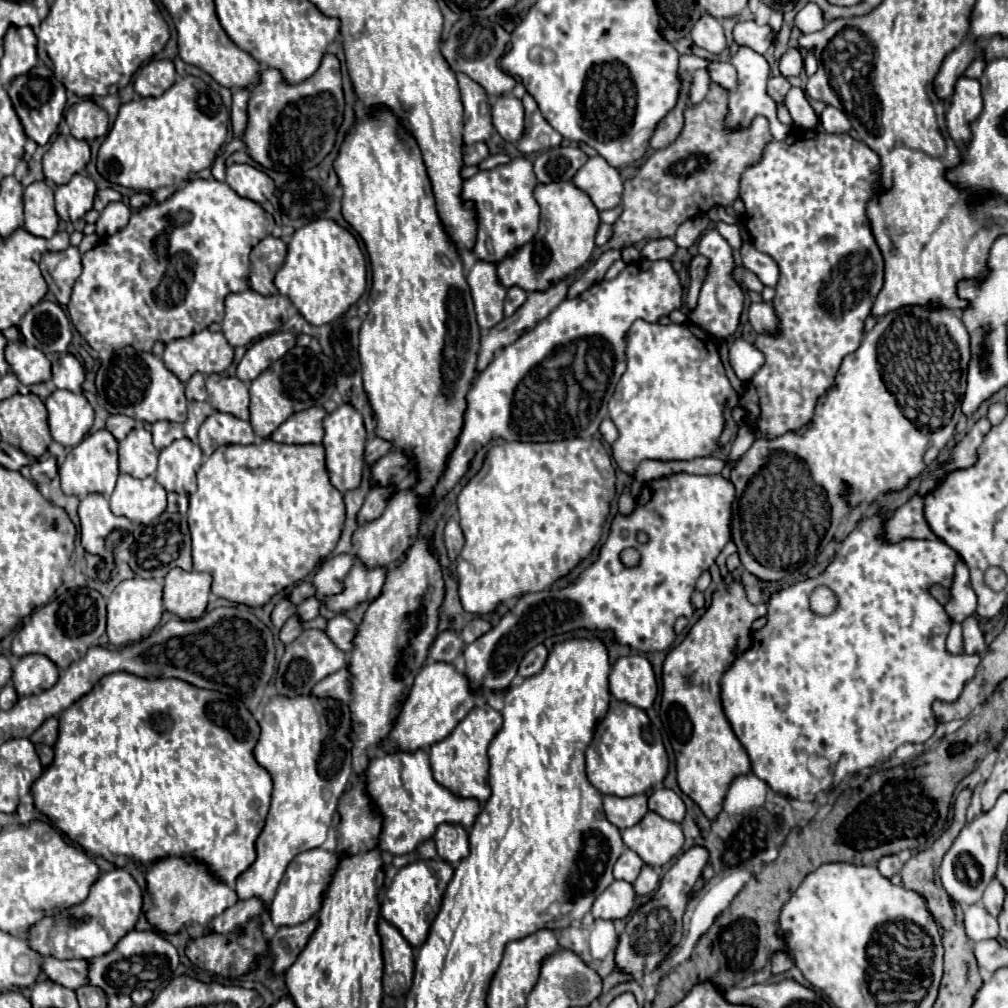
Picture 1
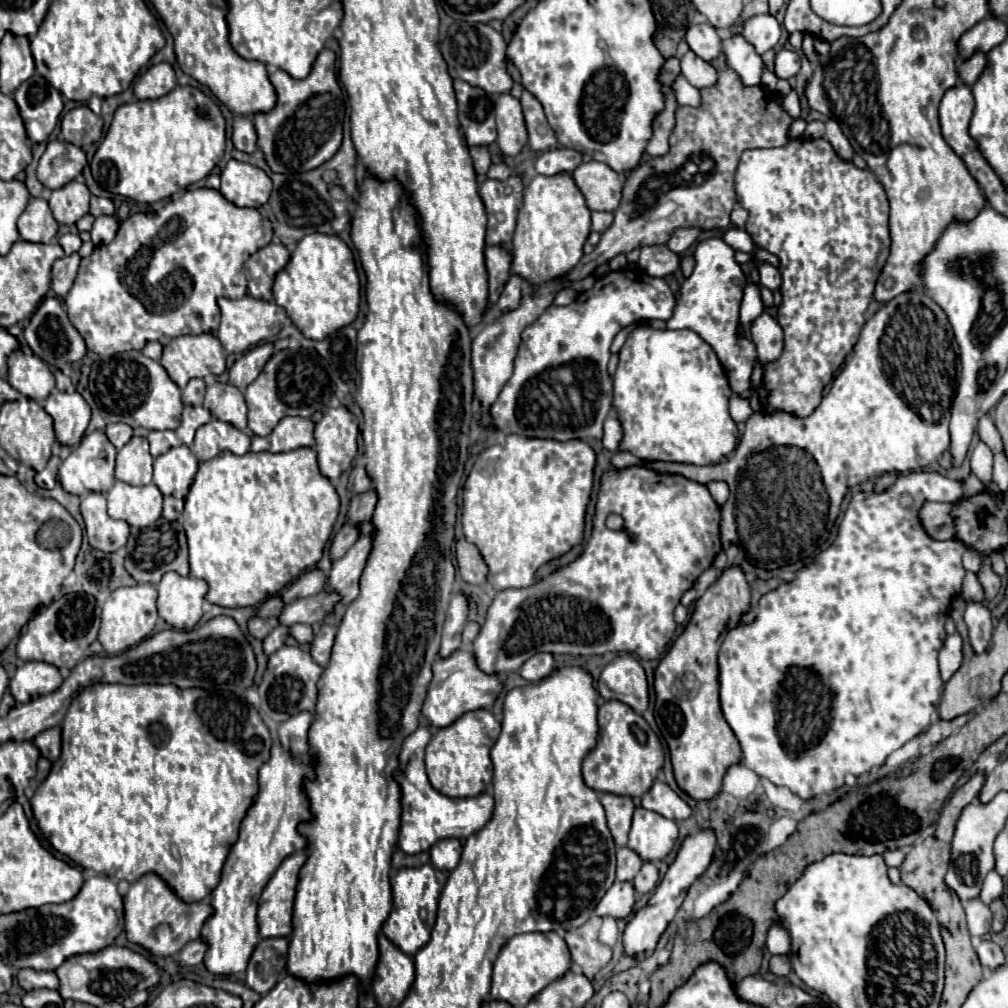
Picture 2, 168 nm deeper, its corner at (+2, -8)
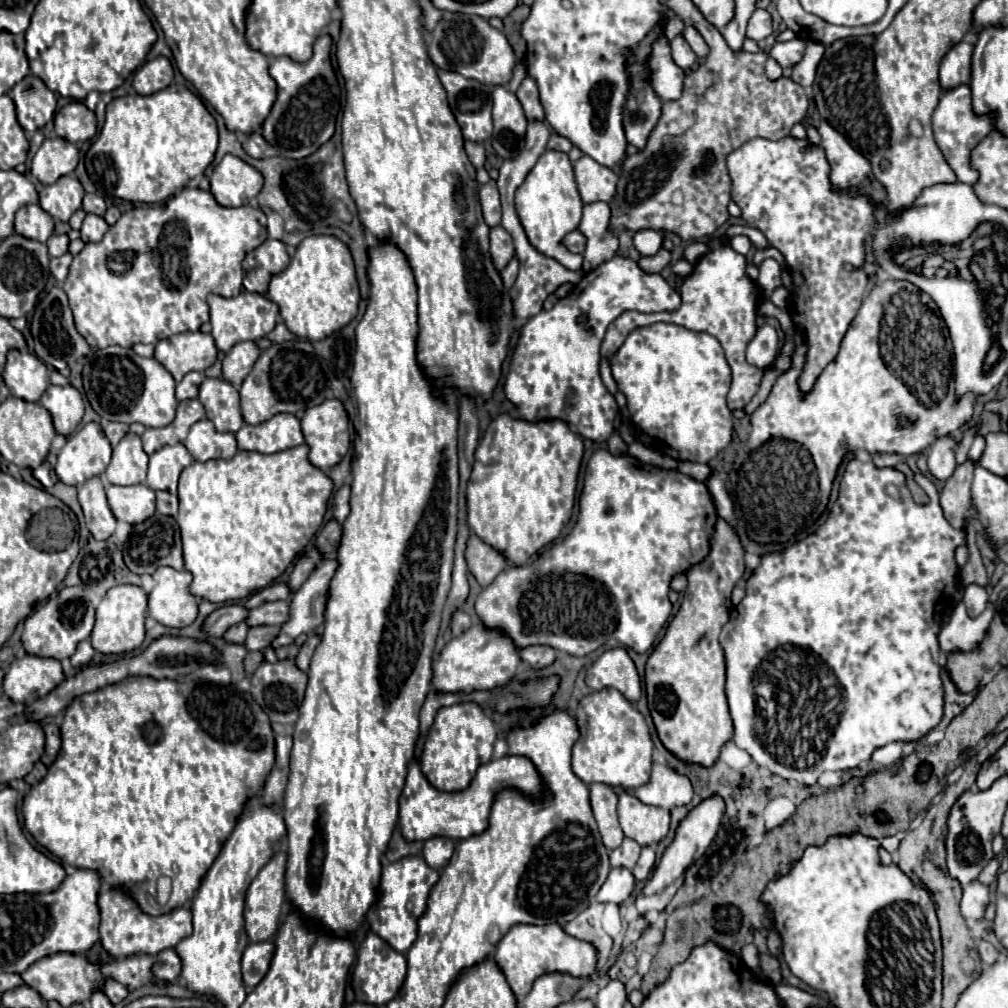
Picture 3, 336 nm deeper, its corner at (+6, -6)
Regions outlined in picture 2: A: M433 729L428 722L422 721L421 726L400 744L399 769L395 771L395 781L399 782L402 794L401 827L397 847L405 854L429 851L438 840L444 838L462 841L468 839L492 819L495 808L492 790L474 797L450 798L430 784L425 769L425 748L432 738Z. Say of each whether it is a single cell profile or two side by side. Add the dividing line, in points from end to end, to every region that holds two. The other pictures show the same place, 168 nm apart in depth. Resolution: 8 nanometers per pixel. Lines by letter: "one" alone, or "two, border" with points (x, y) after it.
A: one

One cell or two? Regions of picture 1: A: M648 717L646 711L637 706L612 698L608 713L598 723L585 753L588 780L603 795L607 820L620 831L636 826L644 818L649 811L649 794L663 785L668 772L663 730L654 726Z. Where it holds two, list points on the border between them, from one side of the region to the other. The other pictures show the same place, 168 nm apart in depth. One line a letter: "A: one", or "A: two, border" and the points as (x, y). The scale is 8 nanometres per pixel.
A: two, border (648, 794), (644, 792), (628, 797), (618, 797), (609, 794), (603, 796)

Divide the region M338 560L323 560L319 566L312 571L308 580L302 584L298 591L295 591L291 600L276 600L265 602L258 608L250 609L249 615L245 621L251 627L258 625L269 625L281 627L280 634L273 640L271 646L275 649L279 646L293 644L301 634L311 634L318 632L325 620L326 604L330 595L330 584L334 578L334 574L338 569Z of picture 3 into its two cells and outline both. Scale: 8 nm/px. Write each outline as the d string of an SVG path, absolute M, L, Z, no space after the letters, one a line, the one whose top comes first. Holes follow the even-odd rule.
M323 560L312 571L290 601L290 619L281 626L280 634L271 646L293 644L301 634L318 632L325 620L326 604L330 595L330 584L338 569L338 560Z
M290 601L265 602L258 608L250 609L245 621L251 627L258 625L283 626L290 619Z

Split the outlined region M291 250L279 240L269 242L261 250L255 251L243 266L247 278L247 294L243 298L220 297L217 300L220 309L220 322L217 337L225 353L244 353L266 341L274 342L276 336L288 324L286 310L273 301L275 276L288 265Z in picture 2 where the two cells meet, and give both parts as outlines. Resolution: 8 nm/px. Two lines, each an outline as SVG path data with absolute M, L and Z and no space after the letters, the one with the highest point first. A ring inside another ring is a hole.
M276 239L251 254L243 266L247 293L260 300L273 301L275 276L288 265L289 258L290 248Z
M249 293L239 299L220 297L217 303L221 314L217 337L227 354L241 354L257 344L274 342L280 330L288 324L286 310L282 306L278 306L275 301L254 298Z

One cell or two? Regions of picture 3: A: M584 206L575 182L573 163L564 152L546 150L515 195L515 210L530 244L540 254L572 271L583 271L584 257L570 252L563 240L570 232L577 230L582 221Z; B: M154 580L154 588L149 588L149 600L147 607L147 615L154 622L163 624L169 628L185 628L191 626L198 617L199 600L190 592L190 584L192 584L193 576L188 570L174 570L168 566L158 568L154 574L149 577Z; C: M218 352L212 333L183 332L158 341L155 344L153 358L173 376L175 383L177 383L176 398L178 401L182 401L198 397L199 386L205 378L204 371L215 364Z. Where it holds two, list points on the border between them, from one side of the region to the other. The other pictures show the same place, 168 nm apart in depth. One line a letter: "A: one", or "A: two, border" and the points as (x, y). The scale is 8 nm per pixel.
A: one
B: one
C: two, border (203, 373), (201, 371), (188, 371), (178, 383)

